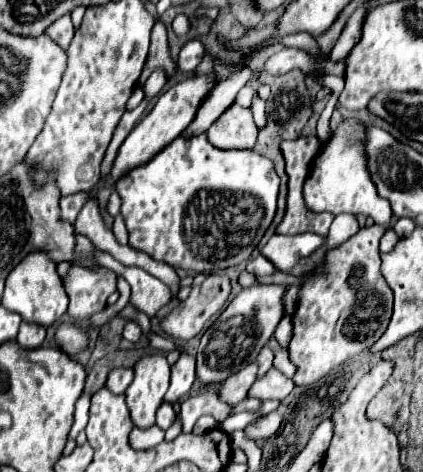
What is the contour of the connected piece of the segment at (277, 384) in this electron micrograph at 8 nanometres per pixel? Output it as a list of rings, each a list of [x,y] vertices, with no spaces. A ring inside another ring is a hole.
[[[270,368],[262,380],[256,380],[250,388],[250,396],[264,400],[284,400],[292,392],[294,384],[290,378],[286,378],[276,368]]]

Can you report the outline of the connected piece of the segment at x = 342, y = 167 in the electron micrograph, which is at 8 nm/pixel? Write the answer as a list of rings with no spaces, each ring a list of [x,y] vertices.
[[[344,120],[338,130],[334,130],[332,138],[324,144],[324,150],[312,162],[314,168],[310,168],[310,174],[302,188],[304,204],[310,212],[330,212],[334,216],[348,212],[354,216],[370,216],[376,224],[388,224],[388,220],[392,220],[392,210],[388,208],[388,202],[376,196],[376,186],[368,176],[366,156],[362,152],[362,138],[364,124],[360,120]]]

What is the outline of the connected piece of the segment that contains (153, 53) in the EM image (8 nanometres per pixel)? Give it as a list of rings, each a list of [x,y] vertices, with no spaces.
[[[158,20],[152,28],[152,44],[150,44],[150,54],[148,54],[148,60],[146,60],[146,66],[144,66],[144,72],[138,80],[138,86],[142,86],[146,82],[146,78],[150,76],[152,68],[156,68],[156,64],[164,64],[164,68],[168,68],[168,76],[174,72],[176,64],[174,60],[170,58],[170,52],[168,52],[168,40],[166,40],[166,26]]]

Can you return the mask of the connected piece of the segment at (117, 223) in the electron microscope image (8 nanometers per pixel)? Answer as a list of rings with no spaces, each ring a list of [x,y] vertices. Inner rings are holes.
[[[116,216],[114,218],[114,224],[112,224],[112,234],[116,236],[116,240],[118,240],[118,244],[126,244],[128,242],[128,232],[126,232],[126,228],[124,228],[124,222],[120,220],[120,216]]]

